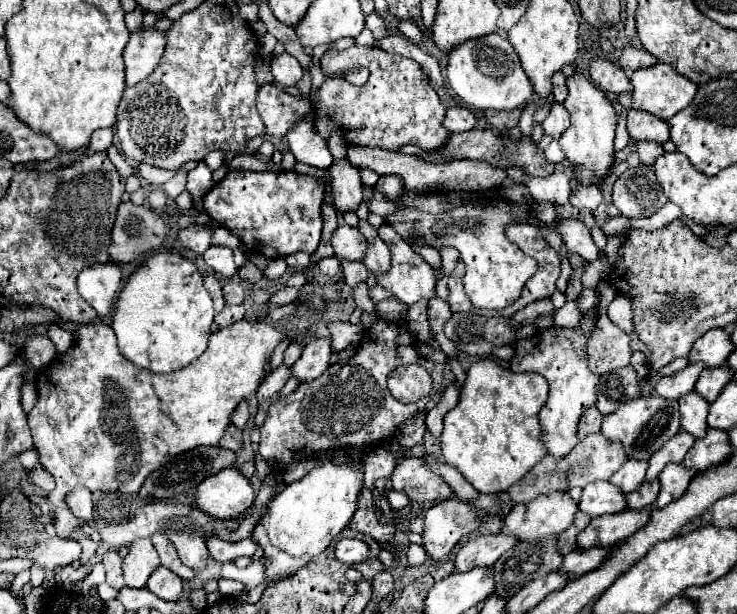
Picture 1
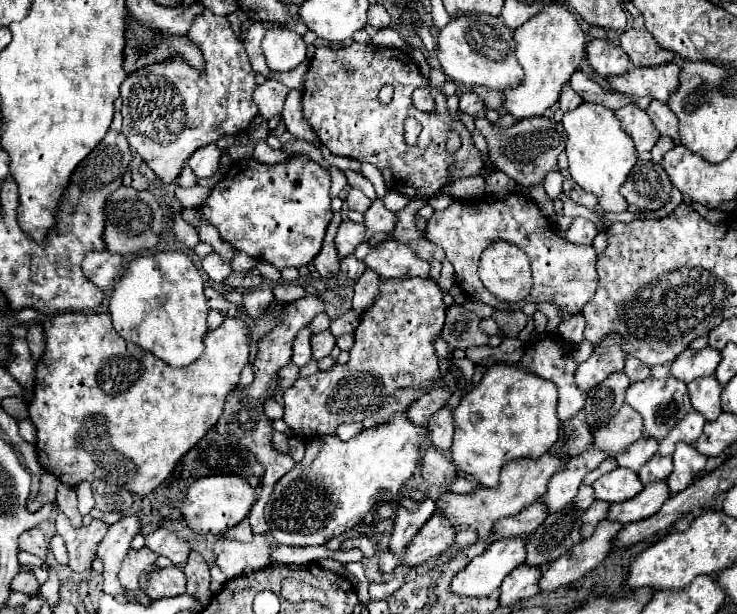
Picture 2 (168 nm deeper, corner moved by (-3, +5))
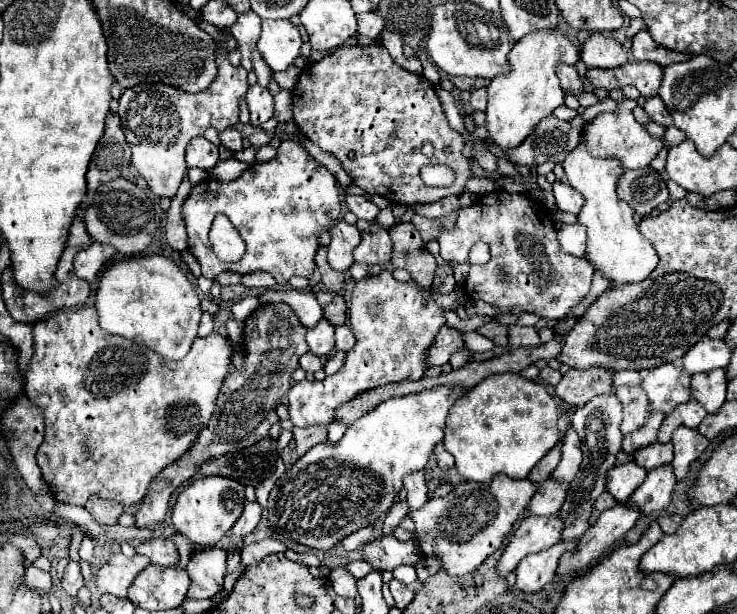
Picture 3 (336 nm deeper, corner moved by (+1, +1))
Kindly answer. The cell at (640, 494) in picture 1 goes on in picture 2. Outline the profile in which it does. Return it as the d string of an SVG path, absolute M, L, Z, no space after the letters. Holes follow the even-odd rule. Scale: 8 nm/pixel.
M653 456L641 470L639 470L639 480L643 486L651 484L651 482L661 482L671 474L671 458L661 458L661 456Z

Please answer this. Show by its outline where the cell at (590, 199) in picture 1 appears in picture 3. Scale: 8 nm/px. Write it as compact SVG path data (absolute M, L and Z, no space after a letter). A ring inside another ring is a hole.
M555 182L553 184L553 194L555 194L555 200L557 200L557 206L559 210L563 212L571 212L571 214L579 214L581 206L583 206L583 198L581 194L577 194L577 190L573 190L571 186L563 184L563 182Z

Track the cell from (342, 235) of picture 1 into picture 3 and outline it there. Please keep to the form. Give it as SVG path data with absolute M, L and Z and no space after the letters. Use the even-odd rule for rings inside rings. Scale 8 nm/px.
M339 220L331 226L329 234L331 234L331 244L327 246L329 264L331 268L345 272L353 264L353 250L361 240L361 232L357 230L357 226Z

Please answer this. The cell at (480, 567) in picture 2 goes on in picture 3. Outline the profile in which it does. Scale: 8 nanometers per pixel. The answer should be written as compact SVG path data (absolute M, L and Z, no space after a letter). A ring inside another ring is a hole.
M559 514L555 516L527 516L521 526L511 536L501 560L499 560L499 574L507 576L521 558L545 550L559 542L565 524ZM513 544L513 546L511 546Z

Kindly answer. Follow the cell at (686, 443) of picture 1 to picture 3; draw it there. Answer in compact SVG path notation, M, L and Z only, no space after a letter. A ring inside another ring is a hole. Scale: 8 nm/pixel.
M689 400L689 402L683 402L681 406L677 406L669 416L665 416L665 420L661 422L661 428L659 428L659 440L661 442L669 442L671 440L671 434L677 426L685 424L685 426L691 426L691 428L697 428L701 424L701 420L705 418L705 408L697 402L697 400Z

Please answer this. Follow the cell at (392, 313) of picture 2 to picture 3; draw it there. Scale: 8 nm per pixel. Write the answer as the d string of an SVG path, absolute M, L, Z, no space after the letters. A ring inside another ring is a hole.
M389 270L355 282L349 320L357 344L351 352L347 352L343 368L335 376L327 376L325 380L305 378L291 388L289 414L295 426L327 426L333 422L335 406L349 402L349 398L355 398L355 394L389 382L423 378L427 370L425 354L437 330L445 324L443 308L433 302L427 290L421 290L421 286L417 286L413 280L397 282Z

